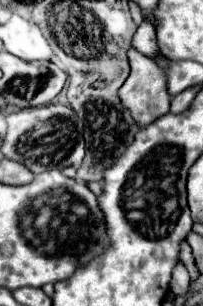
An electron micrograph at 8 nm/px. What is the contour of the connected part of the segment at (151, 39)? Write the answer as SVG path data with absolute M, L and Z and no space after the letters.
M142 22L142 24L138 26L138 30L136 30L134 38L132 38L132 48L136 48L138 52L142 52L144 56L152 58L154 62L156 62L158 58L164 58L164 60L166 60L166 56L160 52L160 46L158 46L158 42L156 42L156 32L154 32L154 28L152 28L150 24L146 24L146 22Z

